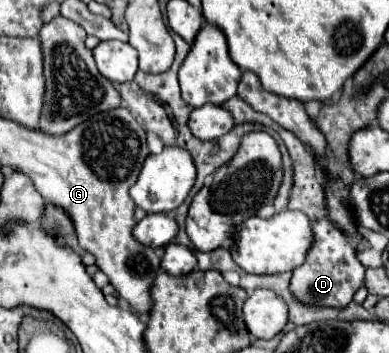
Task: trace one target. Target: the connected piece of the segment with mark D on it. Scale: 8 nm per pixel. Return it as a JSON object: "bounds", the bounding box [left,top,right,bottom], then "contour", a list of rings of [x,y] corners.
{"bounds":[289,217,365,309],"contour":[[[327,217],[313,223],[313,245],[305,255],[305,263],[293,269],[289,289],[293,297],[311,307],[335,307],[343,309],[351,303],[355,291],[363,285],[365,267],[355,257],[355,249],[345,241],[341,229],[337,229]]]}

